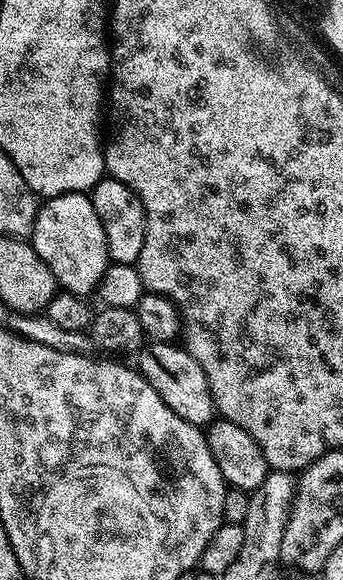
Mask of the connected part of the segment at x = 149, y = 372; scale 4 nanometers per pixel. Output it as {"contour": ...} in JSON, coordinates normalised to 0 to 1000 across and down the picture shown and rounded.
{"contour":[[[434,591],[405,609],[402,640],[449,672],[461,672],[461,686],[519,714],[542,728],[566,736],[592,740],[633,722],[630,695],[612,679],[612,659],[601,659],[601,645],[589,645],[589,631],[566,624],[566,617],[548,609],[545,598],[522,591],[449,593]]]}

